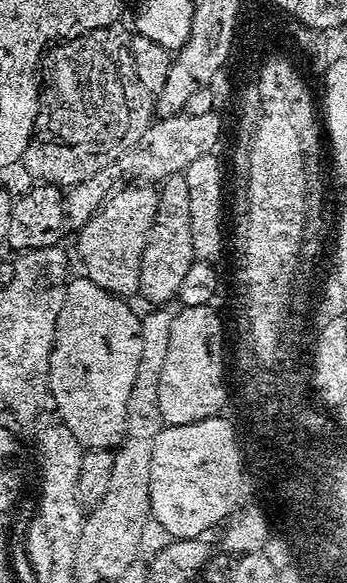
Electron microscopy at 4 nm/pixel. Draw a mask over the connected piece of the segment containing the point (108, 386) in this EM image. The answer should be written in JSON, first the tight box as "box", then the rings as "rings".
{"box":[49,275,141,450],"rings":[[[85,275],[77,276],[68,284],[67,294],[64,299],[64,306],[61,307],[60,317],[56,323],[55,341],[52,343],[51,357],[49,363],[49,383],[51,384],[51,398],[54,408],[59,408],[58,420],[69,427],[69,431],[73,431],[73,435],[81,444],[84,450],[88,449],[108,449],[118,446],[123,440],[123,434],[127,431],[127,400],[129,399],[129,391],[133,391],[133,378],[137,375],[137,359],[141,359],[141,335],[139,334],[140,314],[134,313],[127,306],[128,302],[122,297],[116,297],[114,293],[105,291],[101,287],[97,287],[97,283],[93,283]]]}

